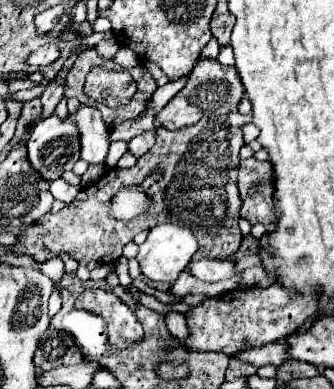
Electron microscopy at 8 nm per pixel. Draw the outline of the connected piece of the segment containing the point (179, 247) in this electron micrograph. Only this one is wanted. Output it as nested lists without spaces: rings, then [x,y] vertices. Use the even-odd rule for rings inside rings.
[[[168,222],[168,224],[158,224],[148,232],[148,238],[140,246],[140,252],[138,252],[136,260],[140,262],[140,270],[148,280],[172,284],[172,282],[176,282],[178,274],[182,270],[186,270],[186,266],[192,260],[196,250],[198,250],[198,244],[196,244],[196,238],[194,238],[192,230],[186,228],[186,226]]]

